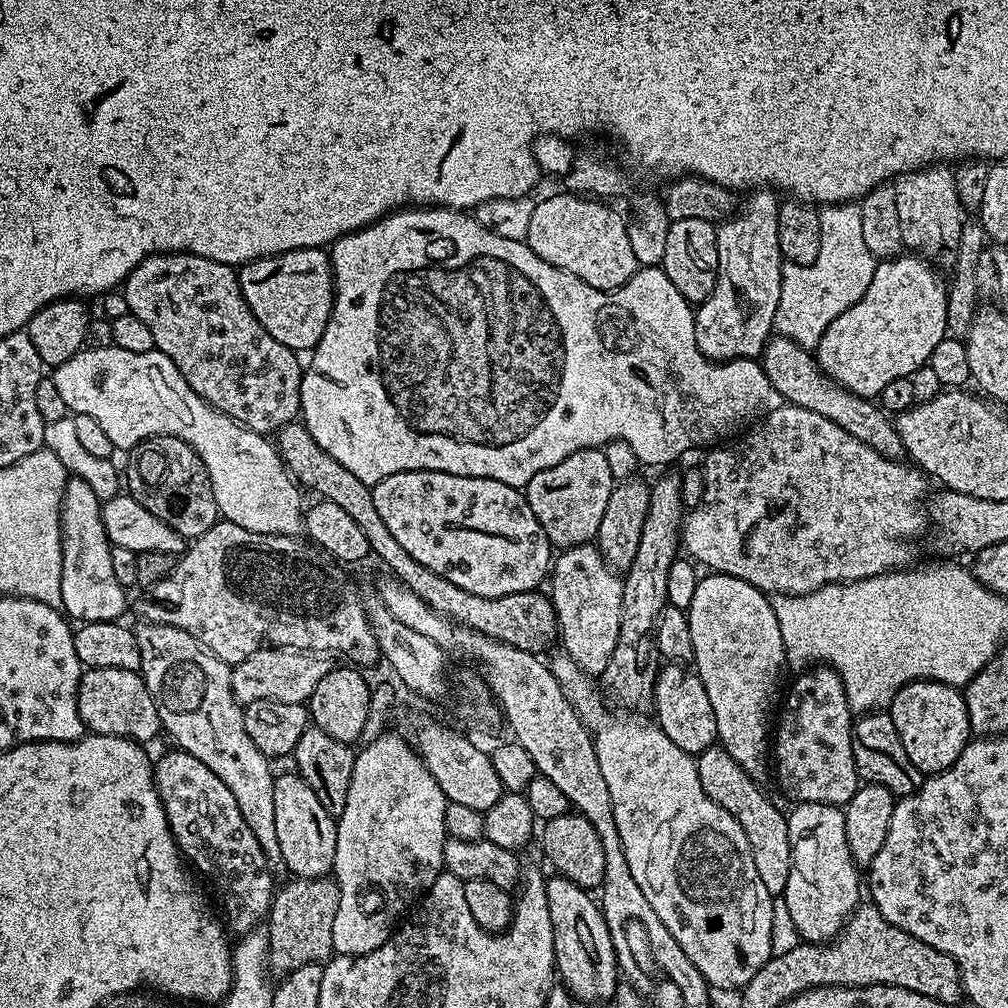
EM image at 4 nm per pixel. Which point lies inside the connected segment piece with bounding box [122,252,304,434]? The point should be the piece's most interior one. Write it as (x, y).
(193, 306)

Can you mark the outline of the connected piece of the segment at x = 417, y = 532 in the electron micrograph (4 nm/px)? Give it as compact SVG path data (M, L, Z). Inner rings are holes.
M399 472L390 474L390 478L382 478L376 484L371 485L372 497L374 498L374 510L378 510L382 522L386 522L386 527L390 529L390 534L400 545L410 558L422 562L426 570L434 570L434 574L442 574L442 578L447 578L449 582L454 582L454 586L462 586L470 594L478 594L482 598L498 598L506 594L518 594L519 592L531 592L541 587L540 583L545 583L550 572L550 565L554 559L554 549L552 543L546 538L546 530L538 526L538 518L534 518L534 510L530 510L528 500L524 497L523 491L519 488L506 486L502 480L491 480L490 478L474 478L473 476L459 476L458 474L446 474L445 472Z

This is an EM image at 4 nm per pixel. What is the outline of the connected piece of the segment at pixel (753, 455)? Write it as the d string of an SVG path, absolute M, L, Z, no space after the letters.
M785 403L784 408L780 407L773 407L767 413L769 416L765 415L759 421L760 425L757 423L755 426L749 427L739 438L713 447L707 453L709 456L705 458L704 464L702 463L704 474L702 502L697 508L691 509L682 520L683 551L685 548L689 552L685 553L697 565L705 564L708 567L705 569L711 570L713 573L742 578L742 582L750 582L750 586L754 586L762 593L782 596L801 596L827 584L849 584L855 580L870 578L883 572L909 567L913 563L912 539L923 528L926 528L925 504L926 497L929 495L929 477L911 463L883 456L878 454L878 450L870 450L870 446L866 446L866 442L858 442L858 438L854 438L854 434L846 434L846 430L842 430L842 426L834 426L834 422L830 418L816 414L814 410L802 409L791 403Z

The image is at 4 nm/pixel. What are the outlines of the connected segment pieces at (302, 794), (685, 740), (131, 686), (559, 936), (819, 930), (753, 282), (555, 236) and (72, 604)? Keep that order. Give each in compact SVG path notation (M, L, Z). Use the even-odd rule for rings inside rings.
M289 770L277 775L274 779L274 830L278 833L278 850L282 850L282 858L286 862L289 873L293 877L305 880L306 878L318 878L328 876L332 872L332 863L336 853L336 821L318 802L314 790L306 786L306 782L300 777L299 772Z
M680 662L665 663L656 673L650 704L656 707L656 723L666 734L666 738L670 738L674 746L678 746L678 750L686 750L695 758L717 743L718 722L714 718L714 706L710 706L706 686L702 686L700 677L691 667Z
M84 668L78 686L78 714L85 729L98 736L121 736L127 740L145 742L161 735L158 710L146 682L139 672Z
M559 874L547 877L544 889L546 906L550 906L550 922L554 925L554 958L559 983L581 1005L607 1005L618 987L618 965L614 942L610 942L610 930L597 897Z
M796 804L793 812L787 813L790 830L790 882L782 902L798 930L801 941L810 944L825 944L844 929L849 916L861 903L862 872L846 846L846 822L843 807L834 804Z
M770 188L753 191L744 200L744 209L726 220L719 221L716 229L718 242L718 282L710 298L706 298L695 309L694 342L706 359L713 362L725 360L755 360L761 355L773 335L774 314L778 310L778 294L782 294L782 257L778 246L778 210L781 201Z
M563 194L564 196L548 196L545 200L536 200L532 206L530 214L530 230L528 231L527 246L530 250L534 250L534 254L538 254L538 258L542 258L542 262L550 262L550 266L558 266L558 270L566 270L566 274L574 274L574 278L582 278L582 282L586 282L590 286L594 286L599 292L613 292L616 288L620 288L636 273L637 263L634 258L634 249L630 247L630 234L628 233L628 220L620 217L612 208L607 208L607 203L601 202L596 198L585 198L580 194Z
M72 478L69 479L68 485L64 487L64 497L62 498L62 506L60 507L60 541L62 542L62 608L73 621L83 622L85 624L89 624L90 622L106 622L107 620L119 621L121 617L123 617L120 615L124 612L124 596L126 596L126 589L118 582L118 578L114 578L114 570L110 567L110 550L113 546L110 541L108 541L106 528L102 526L101 503L102 501L94 494L94 490L90 490L90 486L86 486L86 482Z

